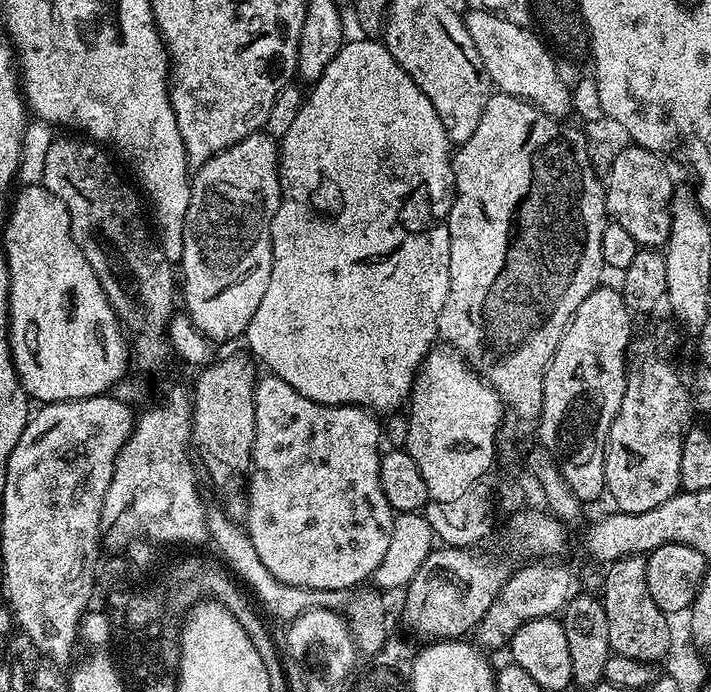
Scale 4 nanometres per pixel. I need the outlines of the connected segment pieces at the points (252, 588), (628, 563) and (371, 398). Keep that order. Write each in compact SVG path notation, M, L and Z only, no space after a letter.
M218 504L207 505L205 507L205 518L207 526L207 537L213 540L217 550L221 553L219 559L225 564L225 567L236 577L243 585L249 588L249 591L255 596L257 603L262 604L261 609L274 618L282 620L284 624L289 624L300 617L306 610L310 609L330 609L332 611L343 611L347 609L352 594L349 589L336 591L310 591L308 588L292 587L284 584L274 578L266 566L263 566L254 544L250 542L247 531L240 527L230 518L227 518L227 511Z
M643 555L627 556L611 561L607 568L603 573L602 599L606 626L610 626L610 649L615 655L655 665L672 644L672 628L668 625L669 617L656 605L654 598L650 598L650 588L646 586L646 559Z
M349 39L347 43L341 47L339 54L328 63L324 73L311 85L312 93L309 91L307 95L305 95L304 104L298 110L293 124L290 125L290 130L286 130L283 140L279 141L280 205L272 219L272 269L270 270L270 282L266 282L266 294L262 294L262 302L258 302L258 310L254 310L254 318L250 318L246 341L248 340L249 348L247 351L251 353L261 365L264 363L265 366L268 367L265 369L267 369L271 375L282 378L282 382L286 382L286 386L294 386L294 390L298 390L298 394L302 394L306 398L310 398L319 404L351 404L353 406L367 408L376 414L388 414L393 410L399 409L396 407L398 407L400 403L401 407L401 405L411 397L412 384L416 381L416 371L419 370L420 364L426 359L429 352L433 351L435 344L432 343L437 343L438 340L440 315L442 314L442 306L446 302L448 283L450 282L448 209L454 195L454 177L452 174L453 157L450 155L448 132L442 126L442 118L438 118L438 110L434 110L433 104L430 103L430 98L426 98L426 94L422 94L422 90L418 90L414 78L410 78L410 74L406 74L406 70L402 70L402 66L398 66L398 62L394 62L394 58L379 39L359 39L360 40Z

